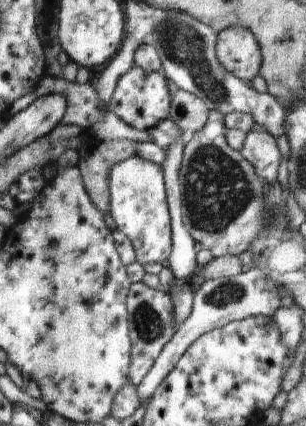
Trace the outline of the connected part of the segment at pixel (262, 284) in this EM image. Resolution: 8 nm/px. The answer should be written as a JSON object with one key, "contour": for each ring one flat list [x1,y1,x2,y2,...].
{"contour":[[254,266,249,271,231,278,216,278,206,280,194,293,192,313,189,318,176,330,173,338,165,345,157,360,153,363,149,373,136,388,140,406,151,398,157,387,167,378,175,368,185,351,201,335,216,328,224,327,236,320,243,320,252,316,273,316,281,307,281,300,277,294,277,287,273,283,265,282,265,275]]}

